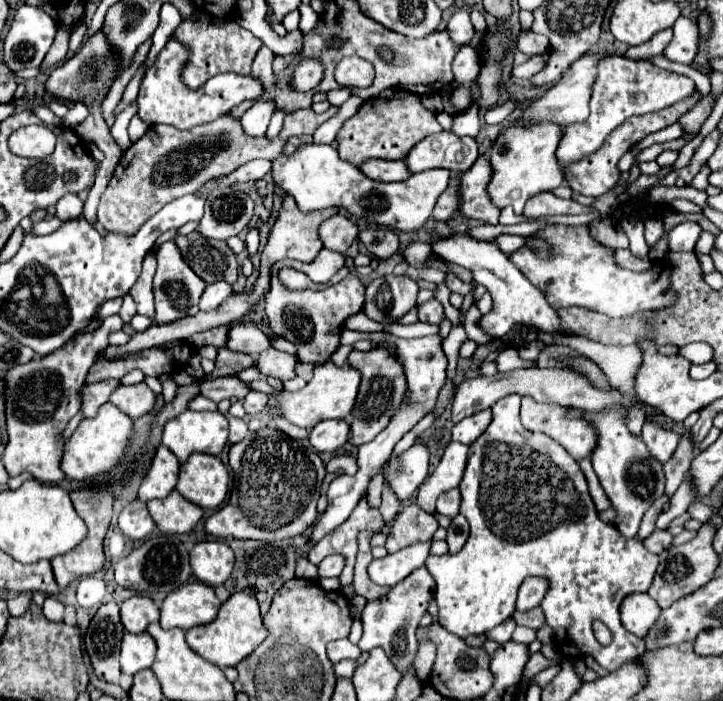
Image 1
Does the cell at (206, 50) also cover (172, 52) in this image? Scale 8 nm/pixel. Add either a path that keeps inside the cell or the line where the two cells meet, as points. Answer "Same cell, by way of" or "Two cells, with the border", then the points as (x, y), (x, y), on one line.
Two cells, with the border (170, 40), (176, 40), (176, 42), (184, 45), (191, 52), (185, 68), (180, 72), (182, 79)

